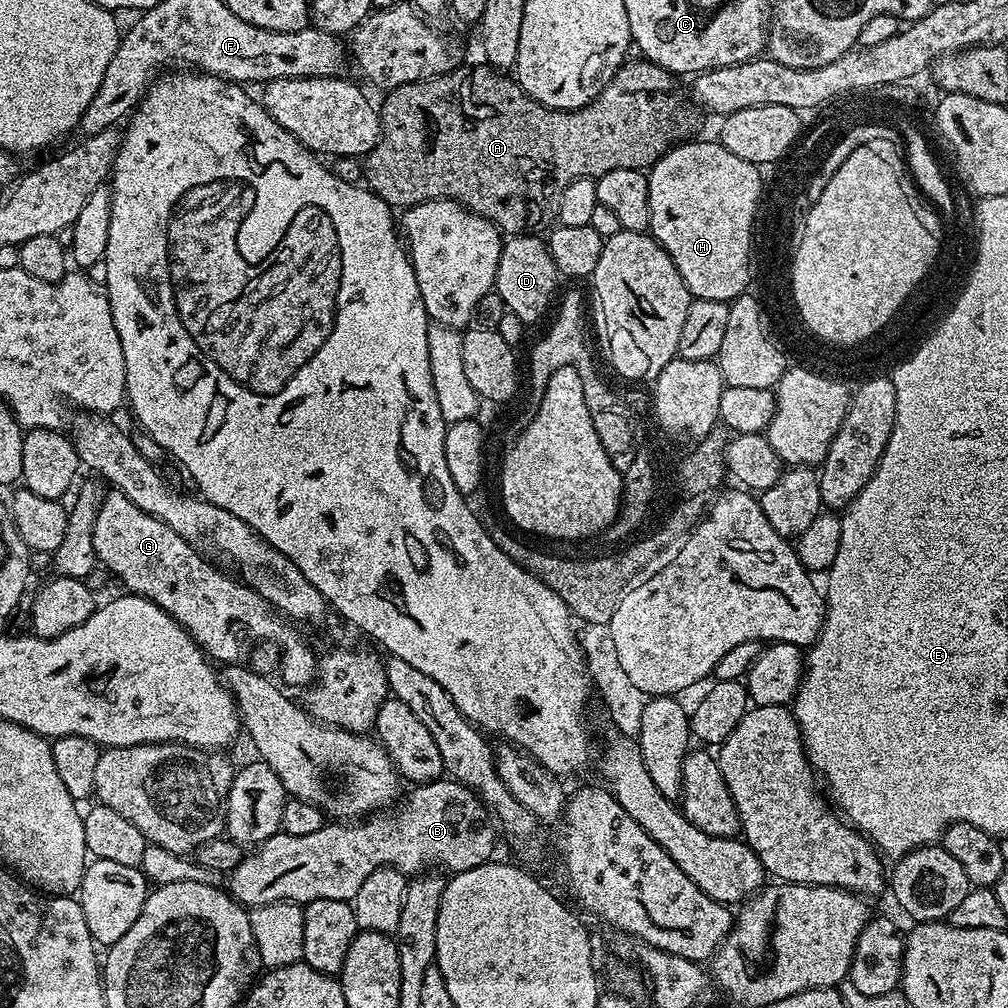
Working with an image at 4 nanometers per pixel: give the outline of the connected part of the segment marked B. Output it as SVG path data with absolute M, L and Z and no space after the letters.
M441 778L411 790L404 801L401 799L387 810L377 810L355 822L328 822L315 834L274 833L259 844L253 856L245 855L230 873L227 891L236 903L245 906L277 904L283 900L303 906L318 898L351 902L362 882L379 868L420 874L427 864L441 864L455 874L474 870L474 866L493 859L498 828L488 807L471 788L457 780Z

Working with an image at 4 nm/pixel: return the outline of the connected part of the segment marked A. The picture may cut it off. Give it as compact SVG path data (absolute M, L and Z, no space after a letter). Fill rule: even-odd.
M629 59L619 68L611 82L600 91L598 98L591 100L586 106L575 108L569 112L542 106L534 98L527 96L511 75L505 74L484 62L480 62L477 68L460 66L451 72L447 72L444 76L432 76L429 80L419 80L413 84L403 84L393 88L385 95L388 97L385 98L384 105L381 103L378 108L380 113L380 140L363 161L363 179L369 189L380 190L380 187L384 187L385 190L383 189L383 191L386 193L389 205L396 210L407 210L412 205L421 204L427 200L452 200L454 203L470 209L474 214L486 218L491 224L495 224L501 233L508 236L526 236L539 233L541 231L539 228L545 227L544 229L547 229L557 219L563 191L576 179L596 178L602 174L610 174L610 170L618 170L619 168L651 169L657 160L662 159L668 153L669 148L675 148L677 144L687 141L693 135L691 132L696 128L697 109L690 103L685 89L684 92L680 89L680 84L676 81L679 79L662 66L653 64L651 60L635 59ZM556 120L569 120L572 124L578 123L579 120L585 120L588 124L576 124L573 128L564 124L561 128L555 128Z

